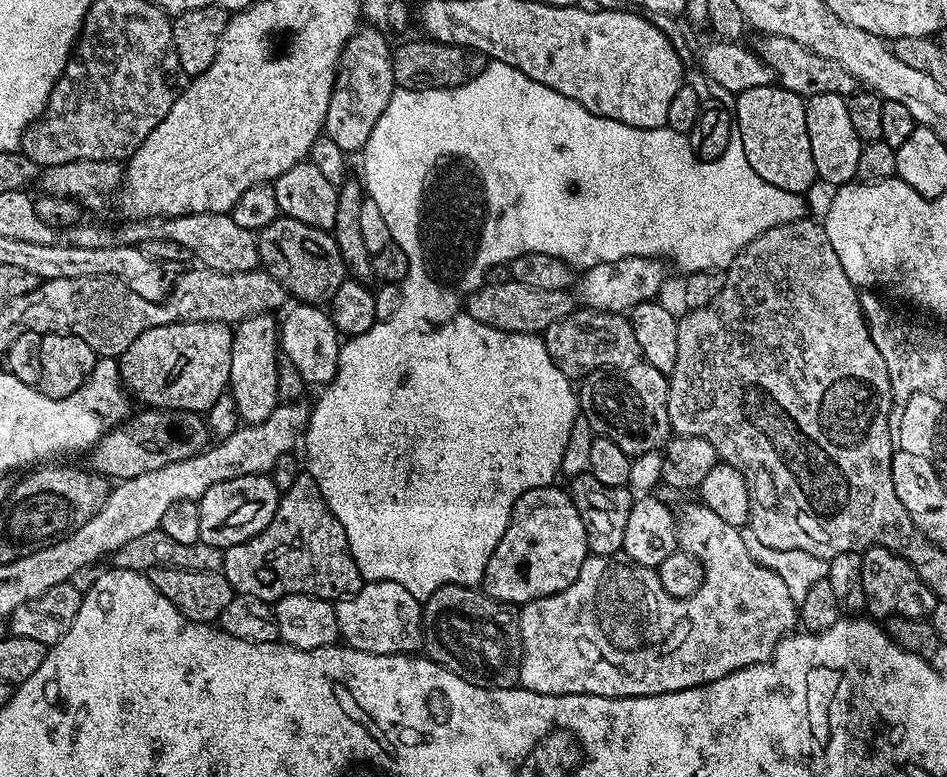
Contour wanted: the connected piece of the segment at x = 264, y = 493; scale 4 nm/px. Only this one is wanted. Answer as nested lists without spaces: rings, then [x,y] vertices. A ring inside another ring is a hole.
[[[271,475],[243,476],[210,486],[202,492],[200,505],[200,543],[209,544],[221,550],[254,538],[274,518],[282,493],[272,481]]]

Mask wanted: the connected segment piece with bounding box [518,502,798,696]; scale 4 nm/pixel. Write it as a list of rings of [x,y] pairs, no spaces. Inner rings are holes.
[[[695,502],[688,508],[688,512],[692,516],[696,516],[696,545],[694,545],[694,551],[697,558],[702,562],[704,567],[704,581],[702,586],[698,586],[698,590],[690,598],[674,598],[670,594],[666,594],[666,590],[662,590],[662,582],[658,582],[658,574],[655,568],[643,568],[640,564],[634,564],[631,562],[623,562],[619,564],[619,559],[611,556],[594,556],[589,554],[582,562],[582,570],[578,570],[578,578],[574,582],[570,582],[570,586],[566,586],[566,590],[556,592],[553,596],[543,596],[537,600],[531,600],[529,604],[519,605],[518,608],[518,623],[520,626],[520,679],[518,681],[519,687],[529,688],[531,692],[537,692],[538,694],[550,694],[551,696],[657,696],[658,694],[666,694],[667,692],[677,692],[678,690],[686,690],[687,688],[697,688],[700,684],[709,684],[714,682],[718,678],[722,678],[726,674],[731,672],[737,672],[743,668],[749,668],[755,664],[760,664],[763,660],[771,660],[772,652],[778,646],[778,642],[783,640],[785,636],[789,635],[797,627],[798,624],[798,604],[790,596],[790,590],[787,589],[785,577],[779,576],[772,569],[768,569],[764,565],[760,565],[752,558],[746,550],[744,543],[742,542],[742,534],[740,529],[730,526],[730,522],[722,522],[722,518],[718,518],[718,514],[714,514],[712,510],[707,508],[702,502]]]

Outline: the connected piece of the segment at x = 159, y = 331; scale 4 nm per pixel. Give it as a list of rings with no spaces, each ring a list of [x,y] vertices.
[[[194,321],[192,323],[176,323],[170,325],[160,325],[156,329],[146,330],[142,335],[131,343],[130,348],[125,350],[118,357],[120,367],[120,379],[124,382],[124,387],[133,397],[141,400],[141,405],[150,408],[173,408],[174,410],[190,410],[201,414],[207,413],[210,406],[214,406],[225,395],[230,378],[230,350],[232,349],[233,329],[227,324],[218,321]]]

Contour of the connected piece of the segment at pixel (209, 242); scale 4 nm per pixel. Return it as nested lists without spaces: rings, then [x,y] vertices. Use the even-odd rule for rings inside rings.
[[[223,212],[210,214],[186,214],[151,220],[128,220],[115,229],[92,222],[80,222],[70,231],[69,243],[82,248],[106,248],[114,246],[139,246],[147,240],[169,240],[184,248],[185,253],[197,256],[206,268],[220,272],[248,272],[260,264],[260,252],[256,248],[257,237],[251,231],[236,225],[231,215]]]

